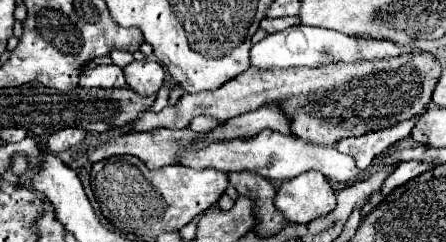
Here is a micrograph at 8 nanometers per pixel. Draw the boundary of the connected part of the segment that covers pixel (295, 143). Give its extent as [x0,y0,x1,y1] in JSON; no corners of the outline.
[177,130,359,182]

